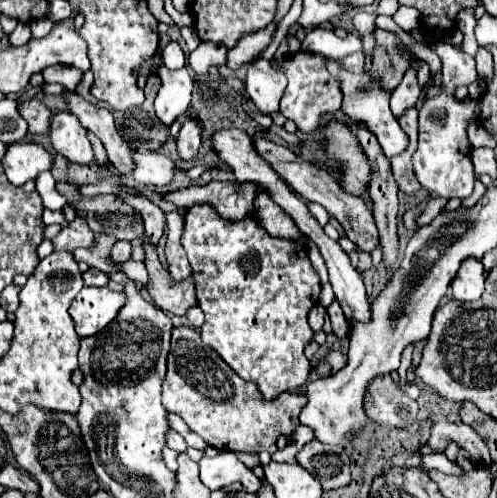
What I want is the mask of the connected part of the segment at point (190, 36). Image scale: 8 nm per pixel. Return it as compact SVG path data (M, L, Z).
M183 27L180 28L181 35L186 42L188 52L195 50L200 44L201 40L198 38L198 35L195 33L193 27Z

